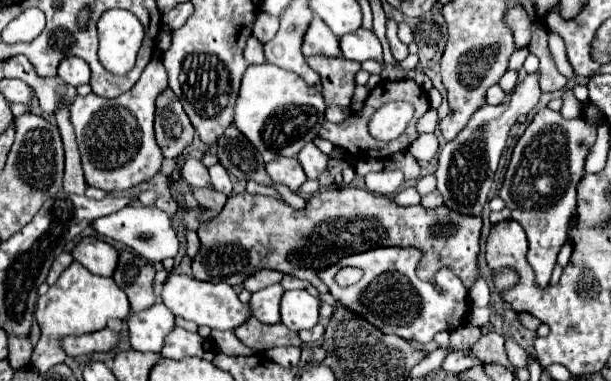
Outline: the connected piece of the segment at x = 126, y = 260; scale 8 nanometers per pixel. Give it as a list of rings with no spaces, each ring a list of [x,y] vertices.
[[[131,250],[119,252],[117,272],[113,274],[113,280],[127,294],[133,312],[141,312],[151,304],[155,304],[157,296],[153,292],[153,278],[155,278],[155,266],[151,262],[143,260],[137,254],[131,254]]]

